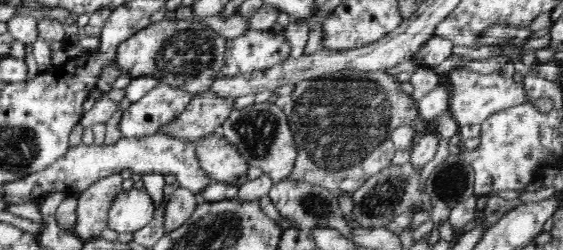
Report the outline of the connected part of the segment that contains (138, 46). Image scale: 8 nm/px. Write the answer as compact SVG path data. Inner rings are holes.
M165 18L139 29L116 47L114 62L122 73L129 74L132 79L153 77L158 83L199 96L209 92L215 80L221 76L226 38L205 23Z

